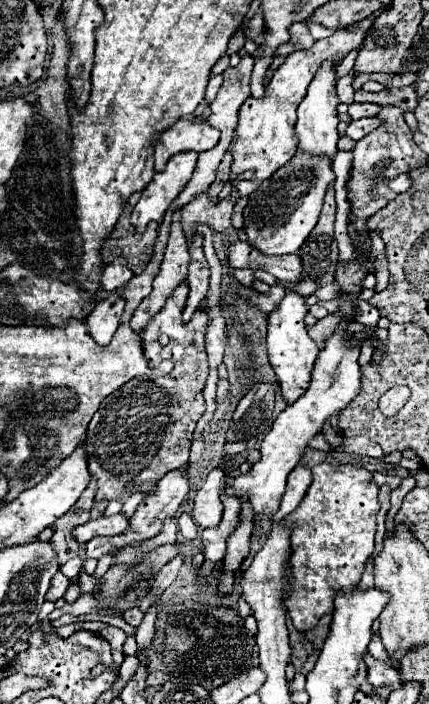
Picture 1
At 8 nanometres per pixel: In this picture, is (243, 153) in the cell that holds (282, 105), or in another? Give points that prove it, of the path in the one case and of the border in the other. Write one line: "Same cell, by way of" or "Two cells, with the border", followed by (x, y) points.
Same cell, by way of (252, 149)

